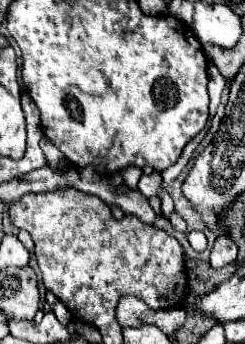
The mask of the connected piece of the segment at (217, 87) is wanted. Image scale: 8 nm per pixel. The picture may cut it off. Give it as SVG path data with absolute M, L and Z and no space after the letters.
M209 65L208 76L208 93L210 98L209 118L212 119L215 116L216 110L221 102L221 93L226 86L226 80L220 74L218 68L215 65Z

